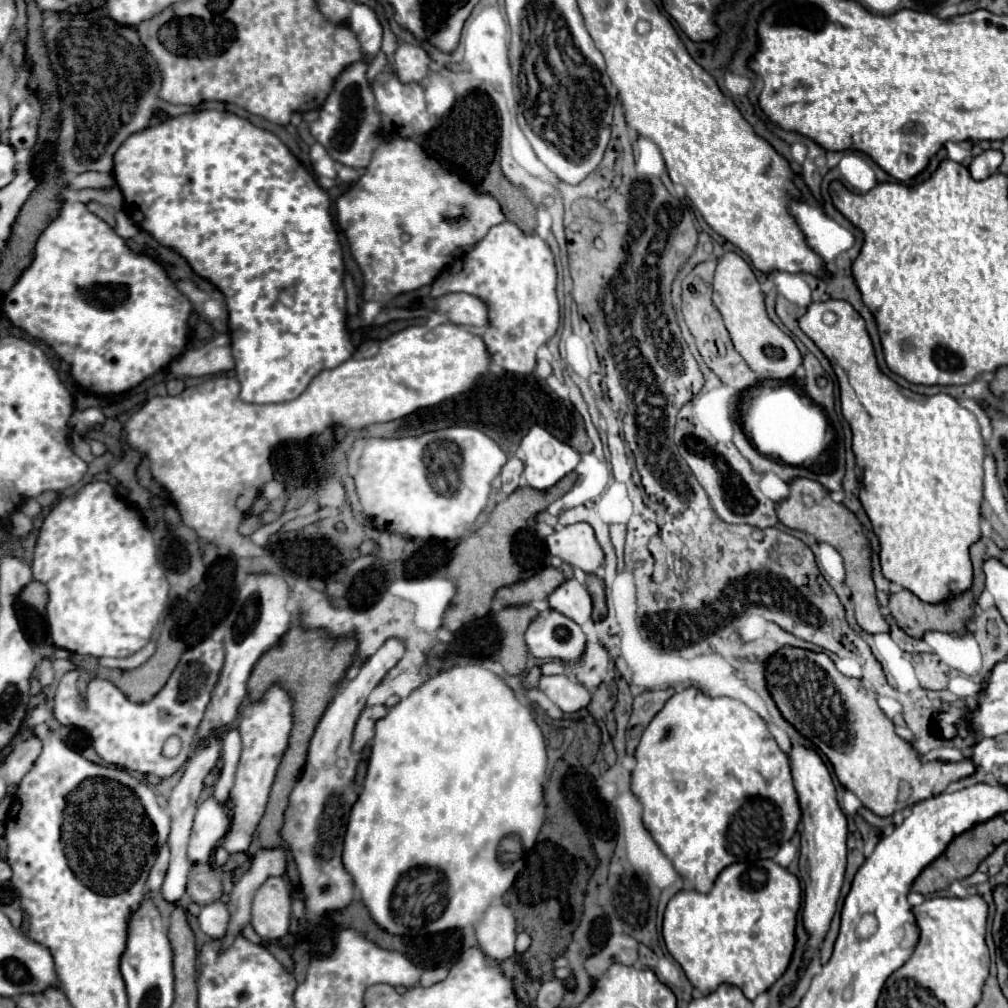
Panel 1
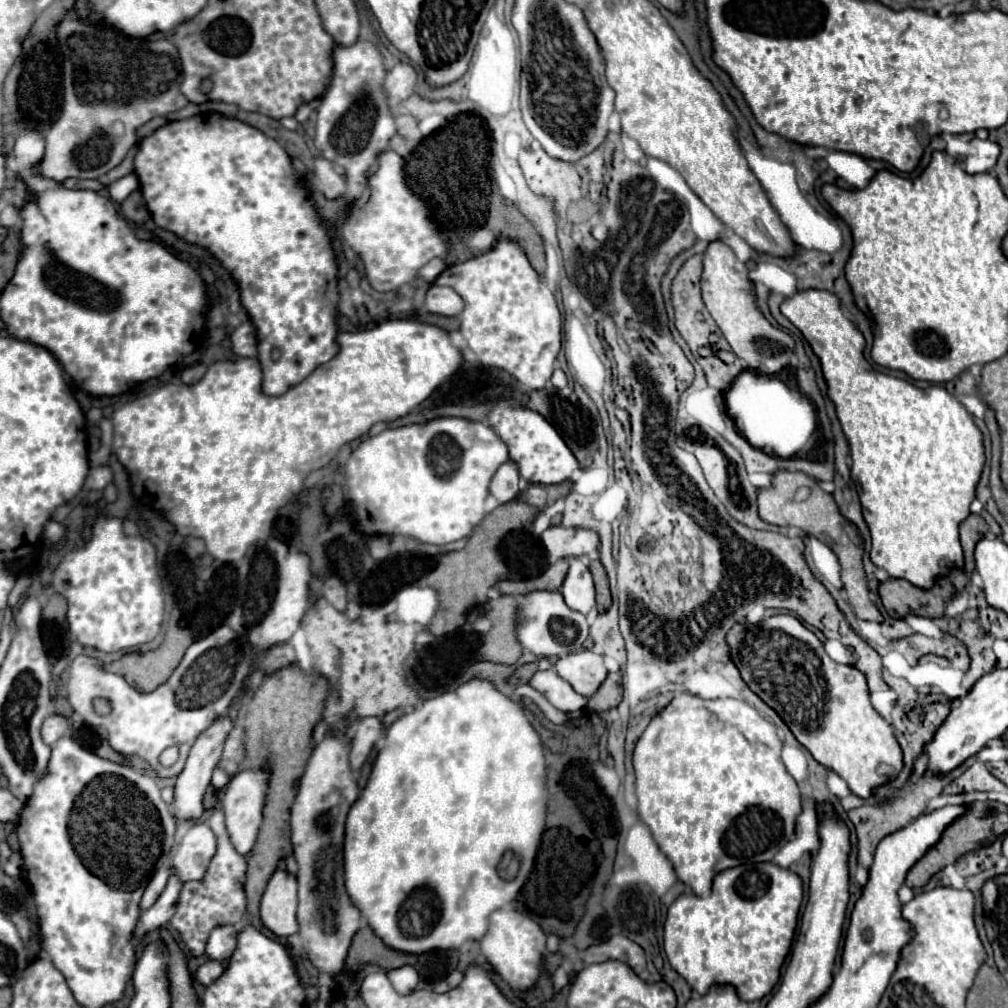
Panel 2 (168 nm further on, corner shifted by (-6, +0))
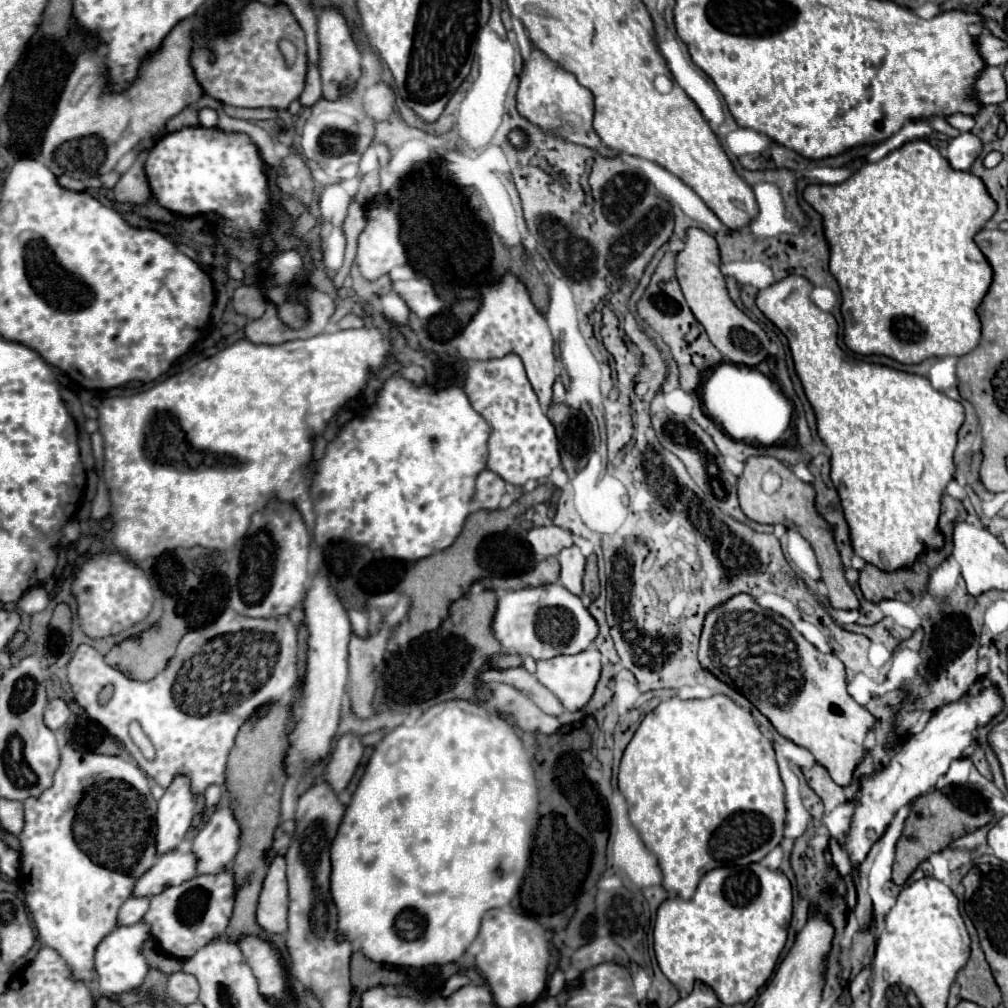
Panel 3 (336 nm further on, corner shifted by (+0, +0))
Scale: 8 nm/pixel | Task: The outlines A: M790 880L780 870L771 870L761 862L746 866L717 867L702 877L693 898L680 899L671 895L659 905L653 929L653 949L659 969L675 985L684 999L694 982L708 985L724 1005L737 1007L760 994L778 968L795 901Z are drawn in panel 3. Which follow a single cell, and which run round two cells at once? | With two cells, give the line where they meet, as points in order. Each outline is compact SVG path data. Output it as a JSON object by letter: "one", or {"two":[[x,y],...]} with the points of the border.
{"A":"one"}

